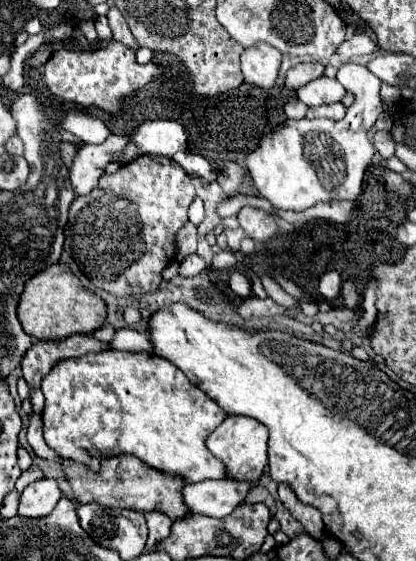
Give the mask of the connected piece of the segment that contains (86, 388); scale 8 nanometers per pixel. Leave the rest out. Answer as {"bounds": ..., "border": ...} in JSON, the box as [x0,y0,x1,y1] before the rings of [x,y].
{"bounds":[41,349,227,483],"border":[[[107,349],[101,353],[63,359],[49,371],[49,375],[45,375],[41,389],[45,393],[45,407],[41,413],[45,441],[61,457],[79,461],[81,453],[85,461],[89,461],[85,465],[97,473],[101,457],[131,453],[155,469],[181,475],[189,483],[191,479],[227,479],[223,463],[205,447],[205,439],[227,417],[227,413],[199,387],[193,387],[193,383],[173,363],[155,353]]]}

